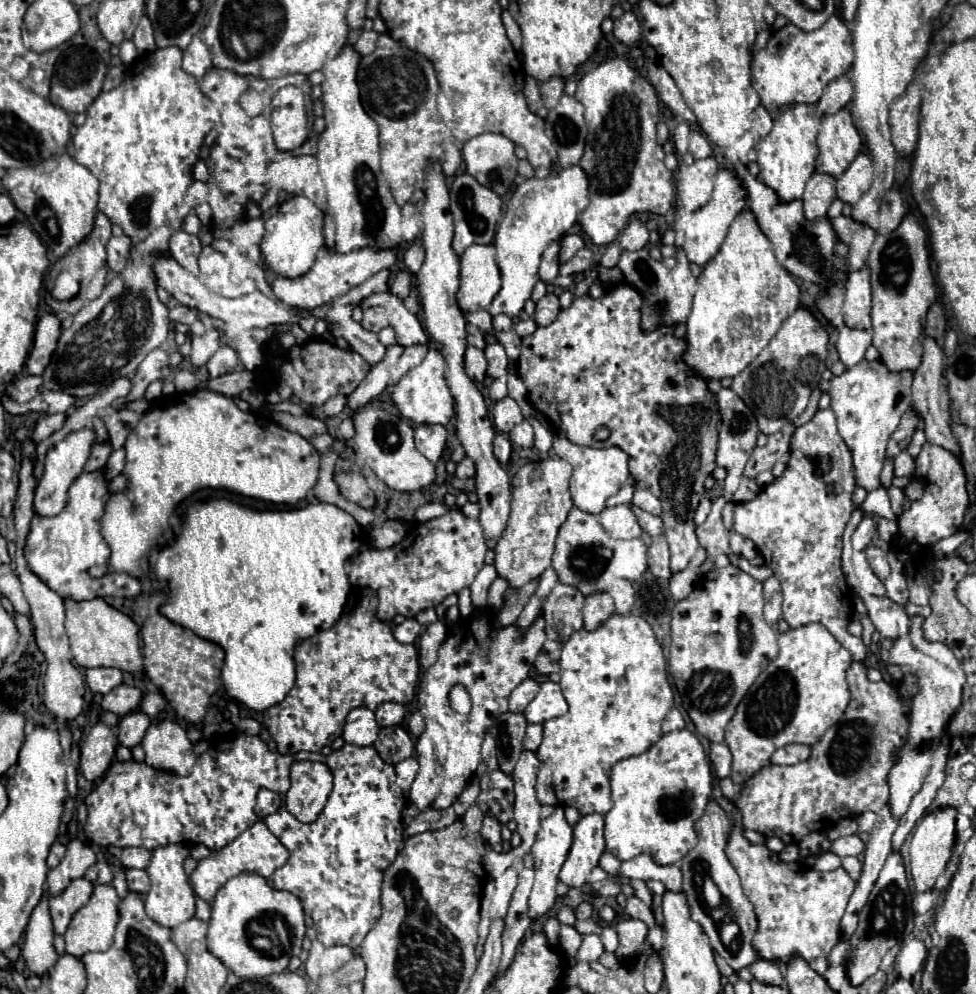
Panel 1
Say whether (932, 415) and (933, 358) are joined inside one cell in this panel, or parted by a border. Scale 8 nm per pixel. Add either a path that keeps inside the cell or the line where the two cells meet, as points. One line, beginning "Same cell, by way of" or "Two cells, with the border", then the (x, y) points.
Same cell, by way of (935, 387)

